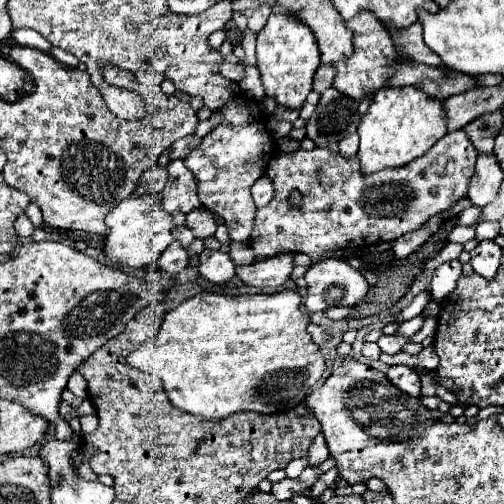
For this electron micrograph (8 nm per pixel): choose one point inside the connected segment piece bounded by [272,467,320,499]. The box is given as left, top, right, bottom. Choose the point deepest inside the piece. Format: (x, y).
(285, 489)

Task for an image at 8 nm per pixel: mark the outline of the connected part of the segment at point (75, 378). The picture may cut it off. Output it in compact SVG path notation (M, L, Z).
M74 371L74 373L70 375L66 389L72 391L74 395L78 395L80 399L86 399L86 397L88 397L88 383L86 383L86 379L84 379L78 371Z

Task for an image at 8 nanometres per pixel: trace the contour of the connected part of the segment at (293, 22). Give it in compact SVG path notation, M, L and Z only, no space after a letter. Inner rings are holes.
M276 9L268 17L264 29L258 33L256 57L258 57L256 67L260 69L260 79L266 95L270 95L282 107L300 109L308 93L312 91L312 77L320 65L318 43L314 39L314 33L306 25L302 25L296 17Z

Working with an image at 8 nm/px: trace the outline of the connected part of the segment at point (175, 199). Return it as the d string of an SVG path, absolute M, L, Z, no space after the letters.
M182 159L170 161L168 165L168 183L162 189L162 203L164 203L164 209L168 209L170 213L176 213L176 211L188 213L200 207L200 201L196 195L196 179L186 169Z

